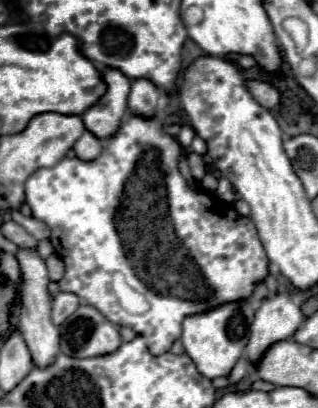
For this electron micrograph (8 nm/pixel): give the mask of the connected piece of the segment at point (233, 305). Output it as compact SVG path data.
M237 300L237 302L227 302L221 306L215 306L207 312L199 312L199 314L191 314L183 320L183 346L185 352L191 356L191 360L195 362L197 370L207 376L207 378L217 378L217 376L227 376L231 372L231 368L235 366L235 362L241 358L243 348L249 340L249 328L253 322L253 312L249 310L251 306L245 300Z

